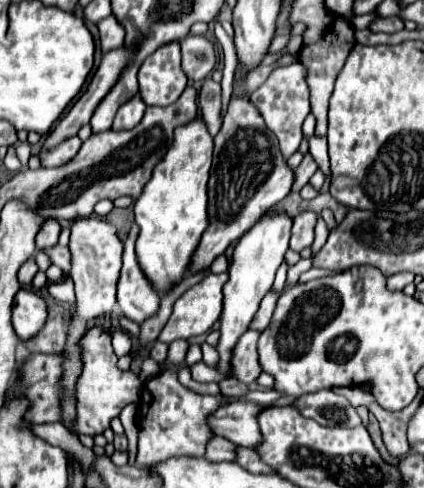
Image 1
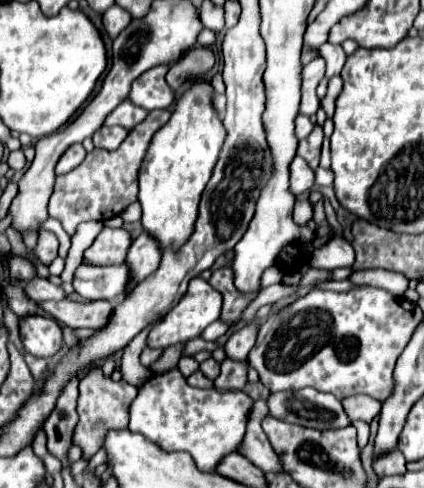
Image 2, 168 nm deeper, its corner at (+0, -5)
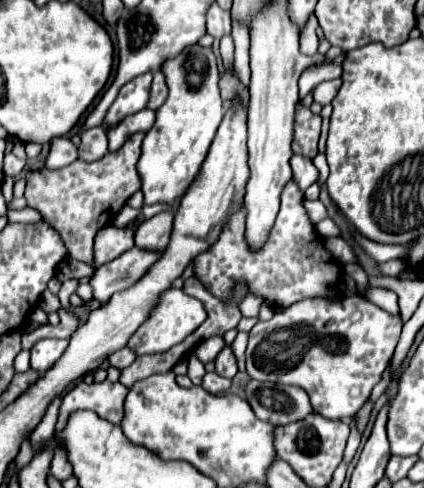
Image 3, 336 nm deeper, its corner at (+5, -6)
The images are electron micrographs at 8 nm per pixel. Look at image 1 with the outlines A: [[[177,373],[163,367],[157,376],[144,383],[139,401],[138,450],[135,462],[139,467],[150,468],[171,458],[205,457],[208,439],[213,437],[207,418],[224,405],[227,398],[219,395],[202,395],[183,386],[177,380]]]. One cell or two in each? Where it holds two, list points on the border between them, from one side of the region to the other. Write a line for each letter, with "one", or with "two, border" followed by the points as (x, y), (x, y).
A: one

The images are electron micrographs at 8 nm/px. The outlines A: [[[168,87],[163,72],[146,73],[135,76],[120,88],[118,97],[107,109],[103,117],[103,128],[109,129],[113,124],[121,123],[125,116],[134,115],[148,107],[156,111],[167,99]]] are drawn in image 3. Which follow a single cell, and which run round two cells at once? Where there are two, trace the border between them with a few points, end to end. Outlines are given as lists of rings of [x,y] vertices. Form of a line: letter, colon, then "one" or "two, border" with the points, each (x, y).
A: two, border (153, 73), (150, 90), (147, 106)

